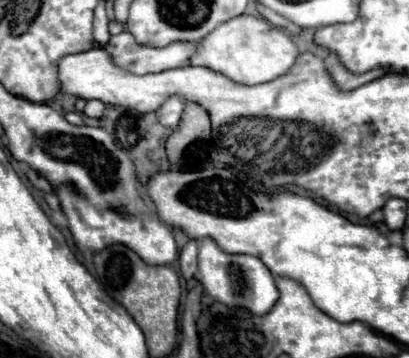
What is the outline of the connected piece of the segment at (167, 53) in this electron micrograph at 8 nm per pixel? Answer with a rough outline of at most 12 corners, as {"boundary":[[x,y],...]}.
{"boundary":[[132,33],[106,51],[122,69],[144,75],[186,67],[198,43],[156,49]]}

